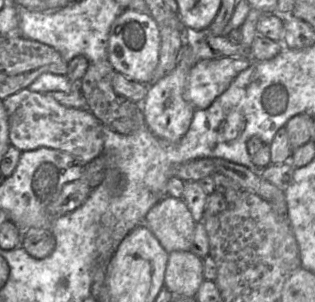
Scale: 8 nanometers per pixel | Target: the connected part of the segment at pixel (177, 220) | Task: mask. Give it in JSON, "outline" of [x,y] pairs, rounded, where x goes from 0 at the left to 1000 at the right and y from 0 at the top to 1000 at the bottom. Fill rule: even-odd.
{"outline":[[[521,652],[470,699],[457,738],[533,841],[603,831],[622,738],[581,659]]]}

